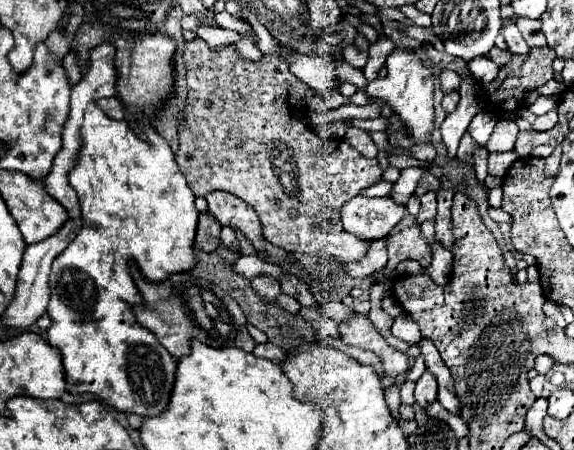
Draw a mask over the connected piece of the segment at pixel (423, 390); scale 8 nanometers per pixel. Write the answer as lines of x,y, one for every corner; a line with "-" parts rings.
425,372
419,380
417,380
417,388
415,388
415,398
419,406
427,406
431,402
437,400
437,380
431,372

